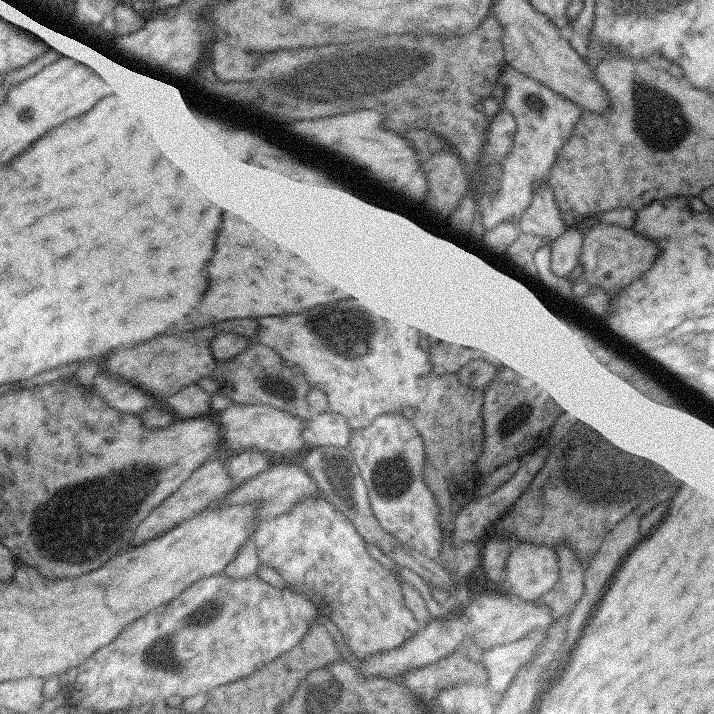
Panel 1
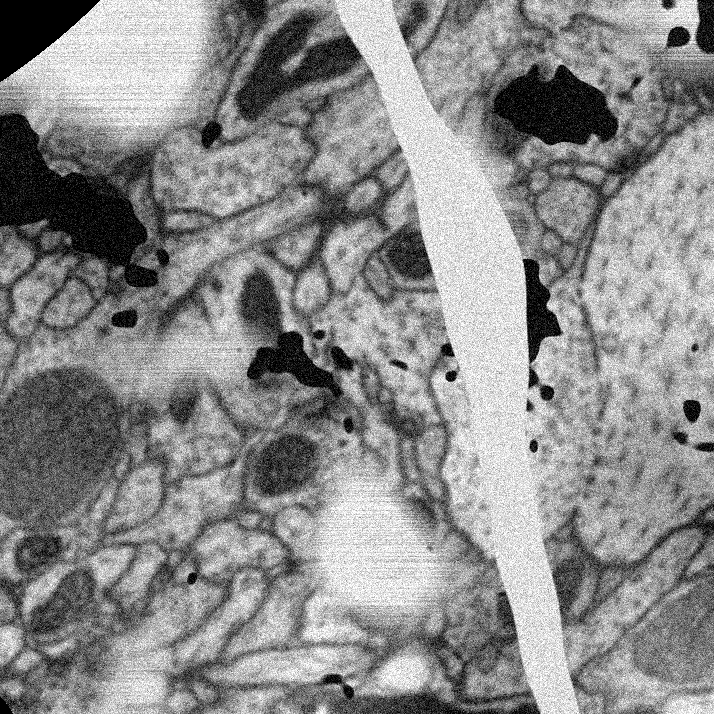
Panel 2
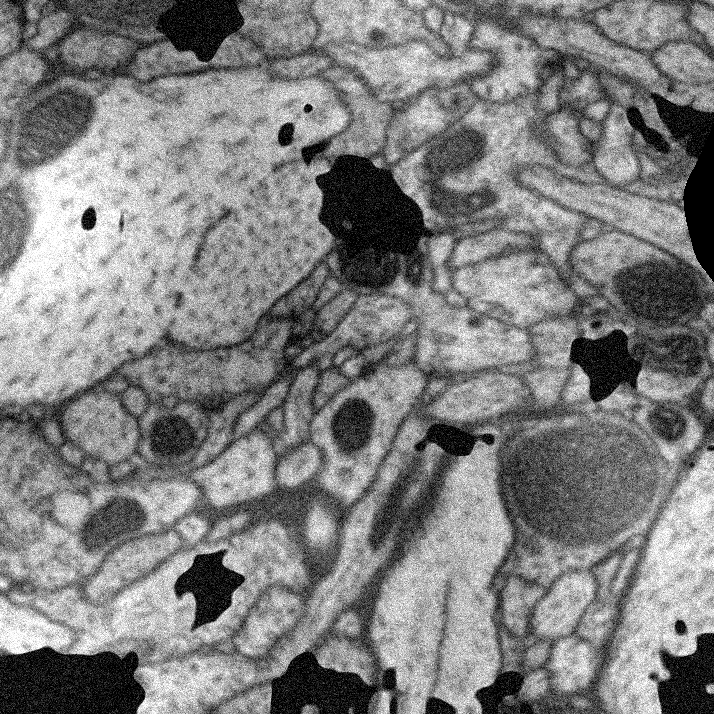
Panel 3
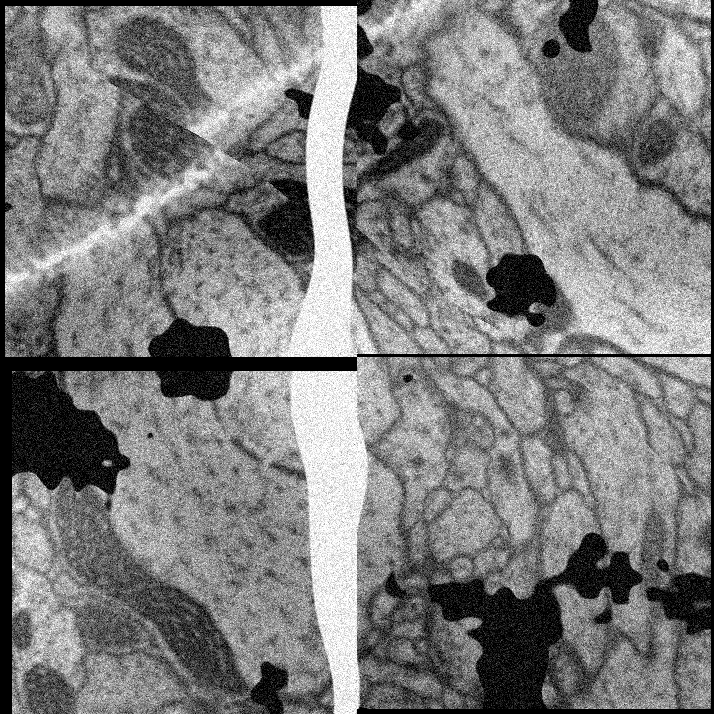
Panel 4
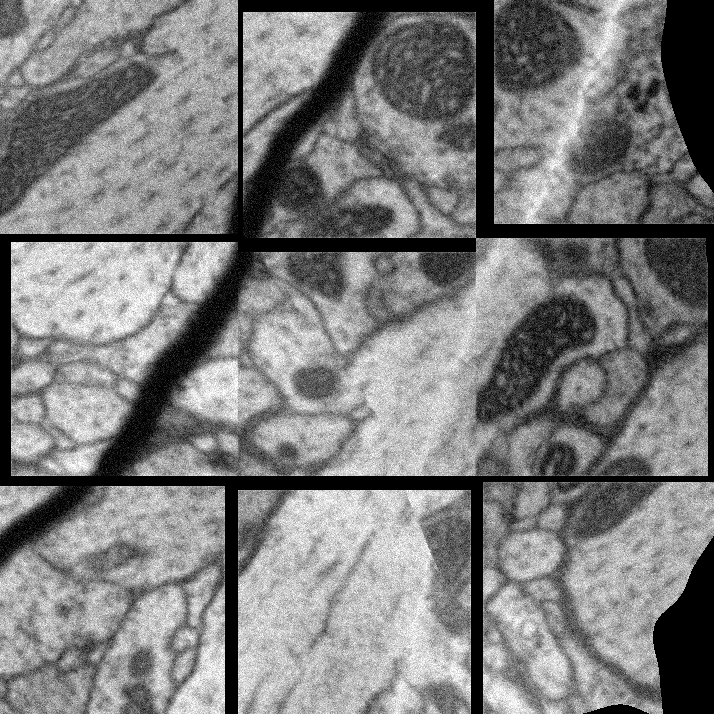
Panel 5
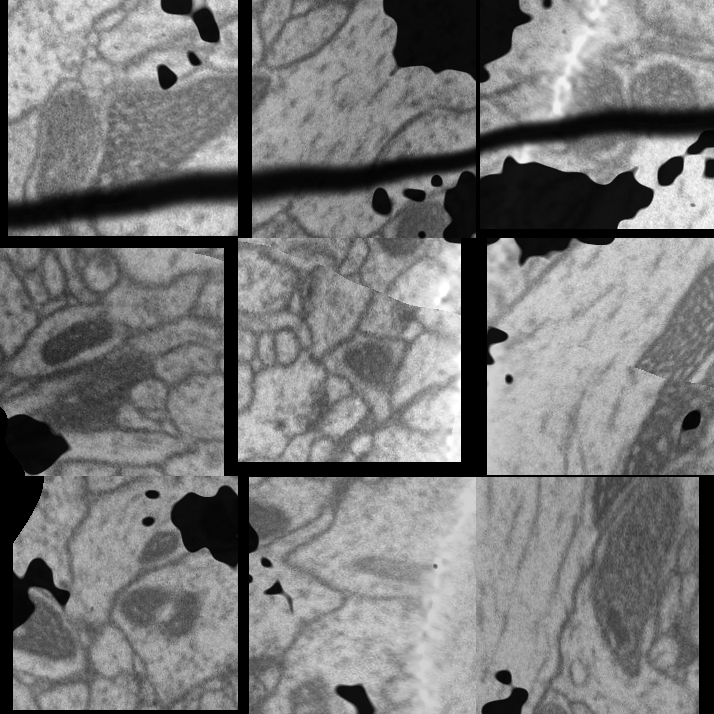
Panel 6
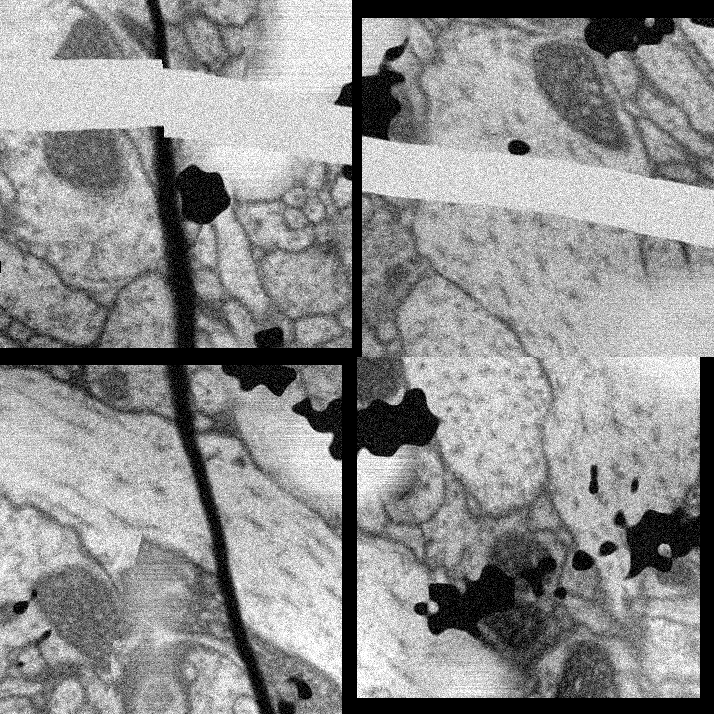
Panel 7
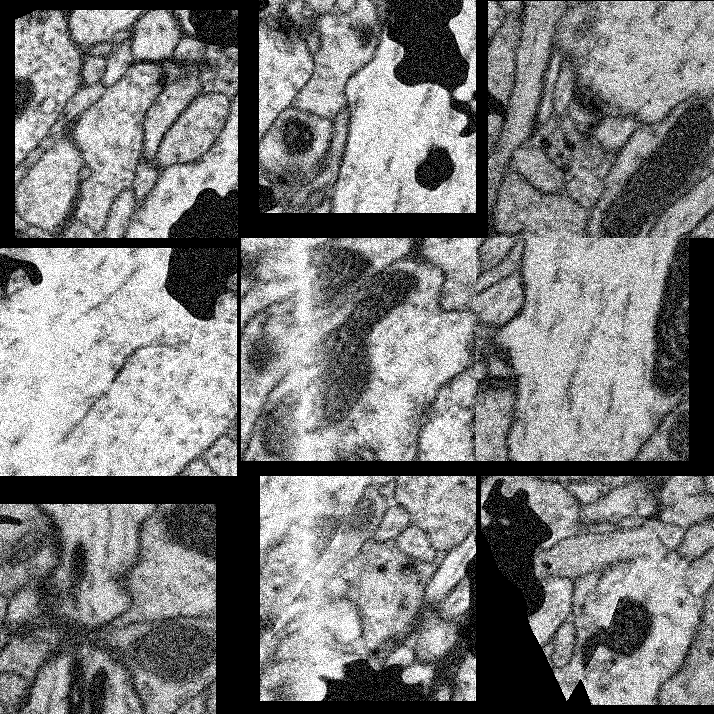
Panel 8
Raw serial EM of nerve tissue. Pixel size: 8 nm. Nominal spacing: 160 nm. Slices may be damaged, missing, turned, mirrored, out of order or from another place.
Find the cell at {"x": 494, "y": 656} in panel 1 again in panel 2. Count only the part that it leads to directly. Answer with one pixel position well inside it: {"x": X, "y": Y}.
{"x": 12, "y": 254}

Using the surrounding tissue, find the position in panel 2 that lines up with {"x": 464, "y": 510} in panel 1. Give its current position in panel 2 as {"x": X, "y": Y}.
{"x": 164, "y": 314}

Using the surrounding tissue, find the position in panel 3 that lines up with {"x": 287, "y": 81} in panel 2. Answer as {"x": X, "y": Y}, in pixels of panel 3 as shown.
{"x": 216, "y": 675}

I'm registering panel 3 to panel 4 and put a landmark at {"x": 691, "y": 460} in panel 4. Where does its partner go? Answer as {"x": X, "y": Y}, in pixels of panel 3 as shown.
{"x": 255, "y": 683}

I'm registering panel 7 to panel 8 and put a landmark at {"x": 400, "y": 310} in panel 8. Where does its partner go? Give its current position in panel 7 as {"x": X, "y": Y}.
{"x": 145, "y": 268}

